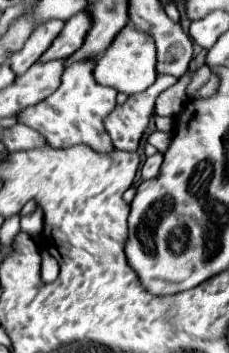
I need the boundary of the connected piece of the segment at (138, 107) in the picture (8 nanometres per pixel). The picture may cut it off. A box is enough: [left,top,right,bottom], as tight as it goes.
[104,74,177,151]

